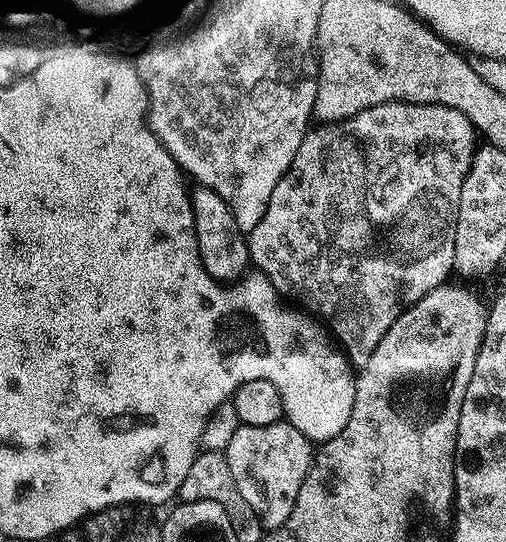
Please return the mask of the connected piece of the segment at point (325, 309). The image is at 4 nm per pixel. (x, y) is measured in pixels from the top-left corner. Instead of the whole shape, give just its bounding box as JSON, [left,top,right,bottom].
[247,104,475,366]

